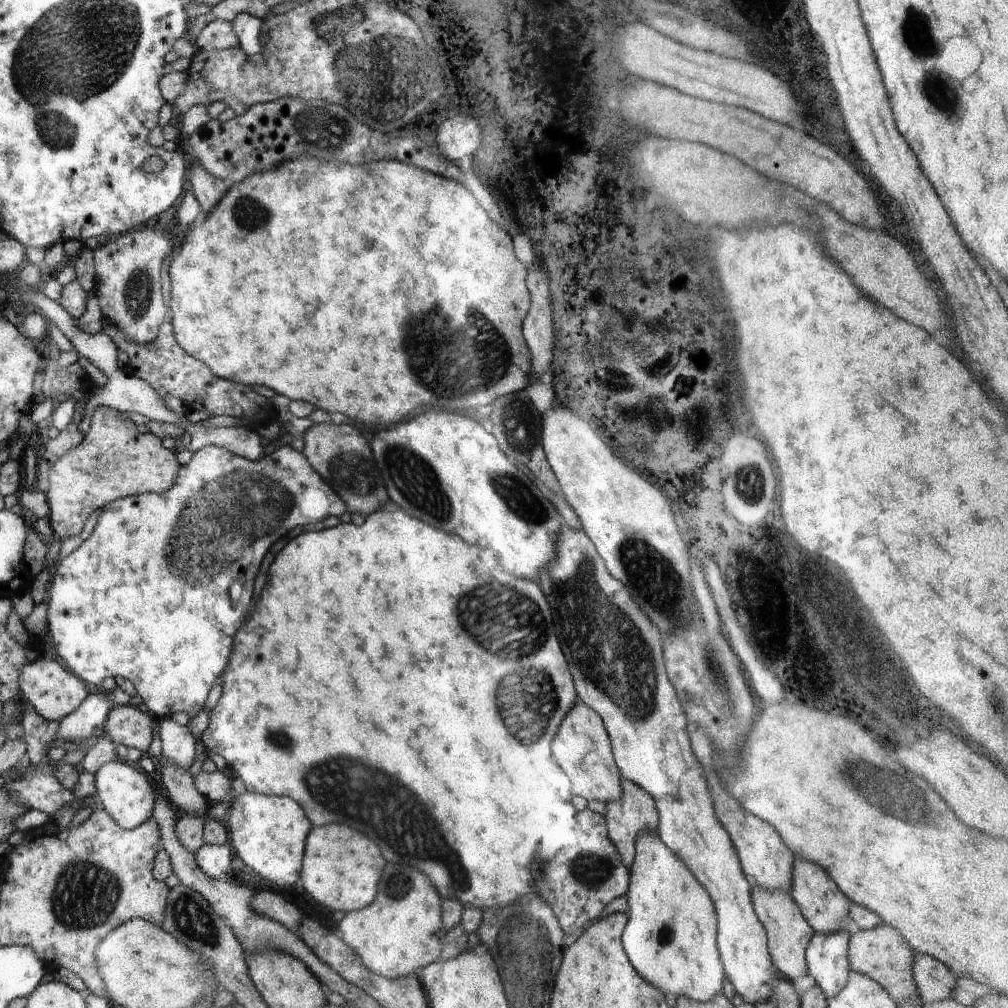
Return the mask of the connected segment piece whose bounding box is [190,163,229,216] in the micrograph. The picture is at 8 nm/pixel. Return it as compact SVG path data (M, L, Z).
M194 163L190 174L192 191L200 204L201 216L210 214L210 210L226 195L229 184L220 178L215 178L210 172L206 172L200 164Z

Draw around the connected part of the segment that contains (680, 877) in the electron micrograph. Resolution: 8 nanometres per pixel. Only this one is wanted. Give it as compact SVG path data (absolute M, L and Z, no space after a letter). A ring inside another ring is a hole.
M644 832L643 835L637 836L635 857L629 868L629 910L622 944L636 972L644 980L660 988L664 994L672 992L678 997L684 996L694 1002L708 1002L723 992L726 978L717 947L717 916L710 895L680 860L673 850L662 844L658 834Z

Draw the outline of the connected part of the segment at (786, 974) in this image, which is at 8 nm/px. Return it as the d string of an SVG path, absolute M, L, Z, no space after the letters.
M754 883L752 886L752 904L758 920L767 930L767 943L773 968L779 976L791 982L806 976L808 967L805 950L815 930L808 924L789 891L769 891Z

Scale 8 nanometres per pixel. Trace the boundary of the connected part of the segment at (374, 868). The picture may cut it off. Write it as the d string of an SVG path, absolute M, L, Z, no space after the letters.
M346 824L313 826L306 838L305 852L299 884L304 884L316 902L345 914L372 904L386 862L370 838Z

